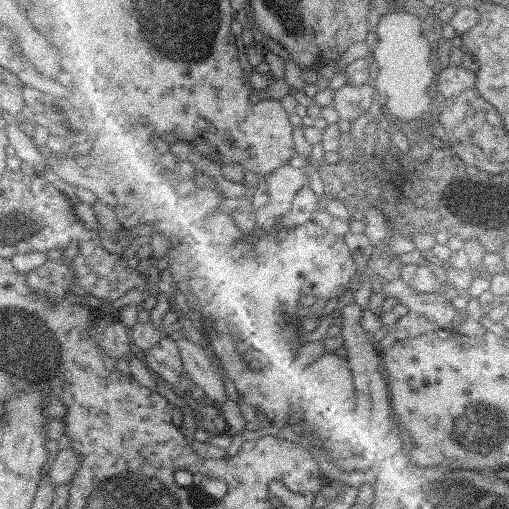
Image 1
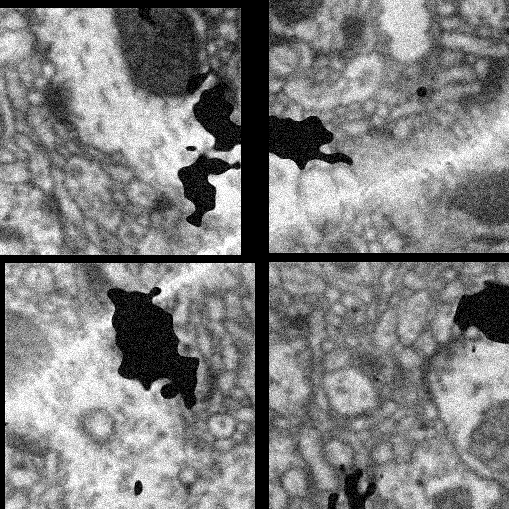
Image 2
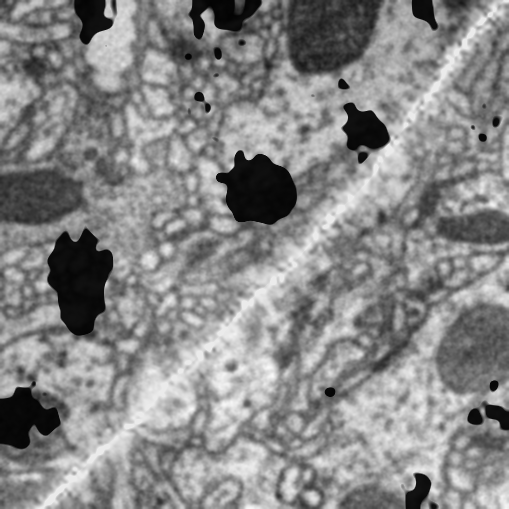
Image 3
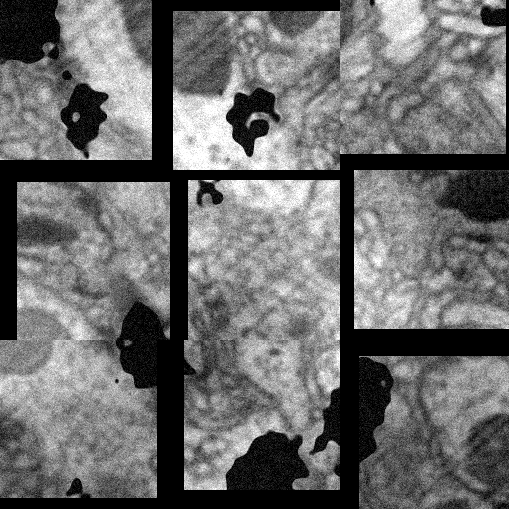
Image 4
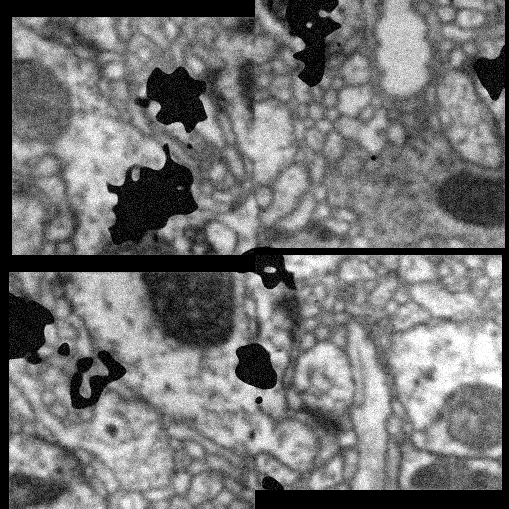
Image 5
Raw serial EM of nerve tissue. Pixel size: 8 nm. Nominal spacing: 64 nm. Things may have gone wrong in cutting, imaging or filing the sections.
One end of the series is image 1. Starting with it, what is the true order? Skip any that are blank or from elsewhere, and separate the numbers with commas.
1, 5, 3, 4, 2

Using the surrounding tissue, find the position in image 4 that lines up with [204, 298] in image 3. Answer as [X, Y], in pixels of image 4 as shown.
[331, 316]

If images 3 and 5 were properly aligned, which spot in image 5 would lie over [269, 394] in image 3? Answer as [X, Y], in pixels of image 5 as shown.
[242, 147]

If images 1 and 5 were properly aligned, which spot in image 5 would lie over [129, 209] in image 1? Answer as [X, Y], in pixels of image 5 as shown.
[131, 474]

